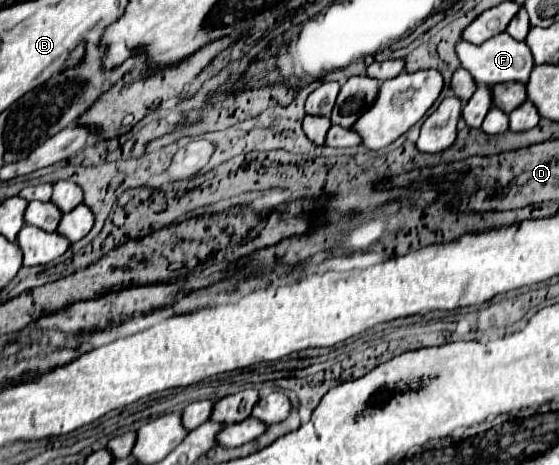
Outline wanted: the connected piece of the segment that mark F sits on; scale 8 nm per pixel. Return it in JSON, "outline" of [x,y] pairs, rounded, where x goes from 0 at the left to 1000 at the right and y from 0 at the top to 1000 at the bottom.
{"outline":[[[905,69],[894,73],[894,77],[884,77],[880,86],[869,86],[862,95],[855,95],[855,99],[826,86],[816,99],[816,112],[819,112],[826,146],[834,146],[855,181],[869,181],[869,185],[884,185],[884,181],[898,181],[898,176],[937,176],[941,181],[945,168],[948,168],[952,146],[959,142],[955,125],[952,125],[952,112],[941,99],[941,90],[919,86]]]}

